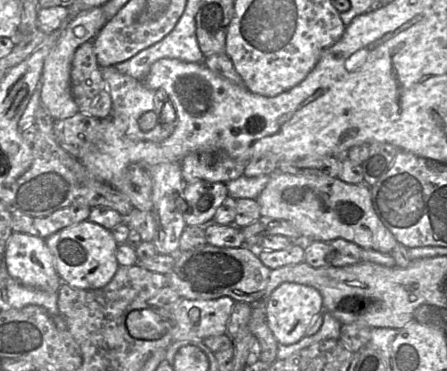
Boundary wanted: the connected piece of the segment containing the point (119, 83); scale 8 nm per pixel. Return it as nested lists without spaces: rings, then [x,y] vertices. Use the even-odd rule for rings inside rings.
[[[115,66],[101,67],[103,78],[108,82],[108,91],[112,99],[111,118],[118,129],[129,138],[140,141],[162,142],[174,131],[175,124],[167,124],[161,119],[163,102],[157,98],[156,91],[149,89],[144,83],[136,78],[119,72]],[[153,111],[158,116],[156,125],[149,131],[142,131],[138,120],[142,114]]]

